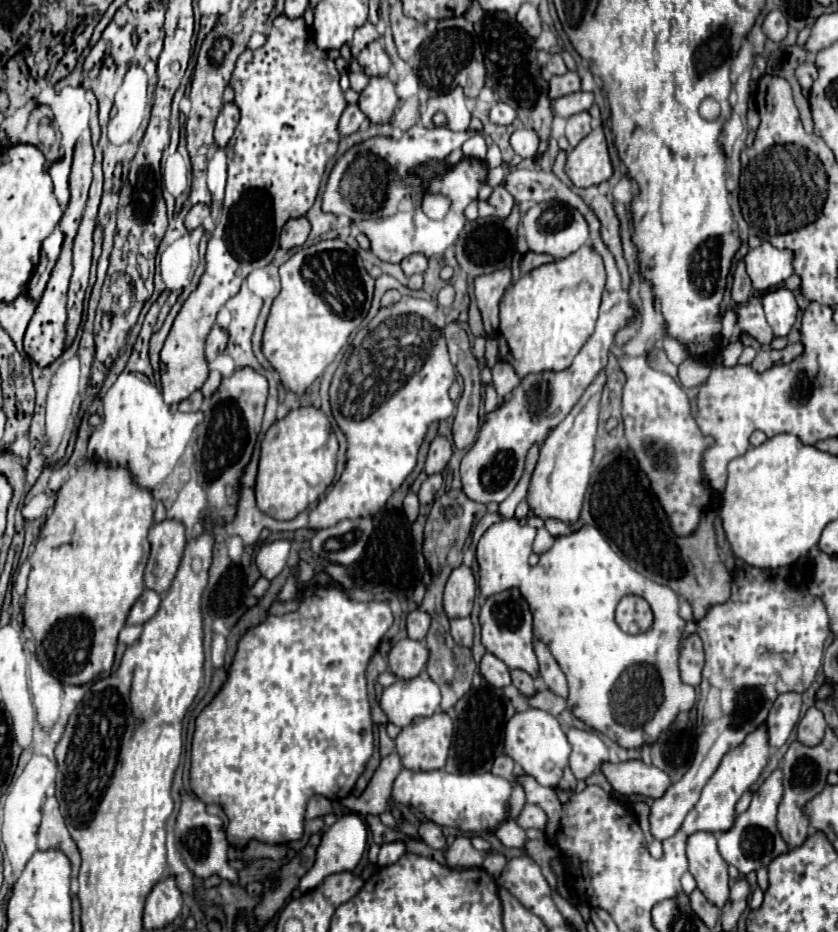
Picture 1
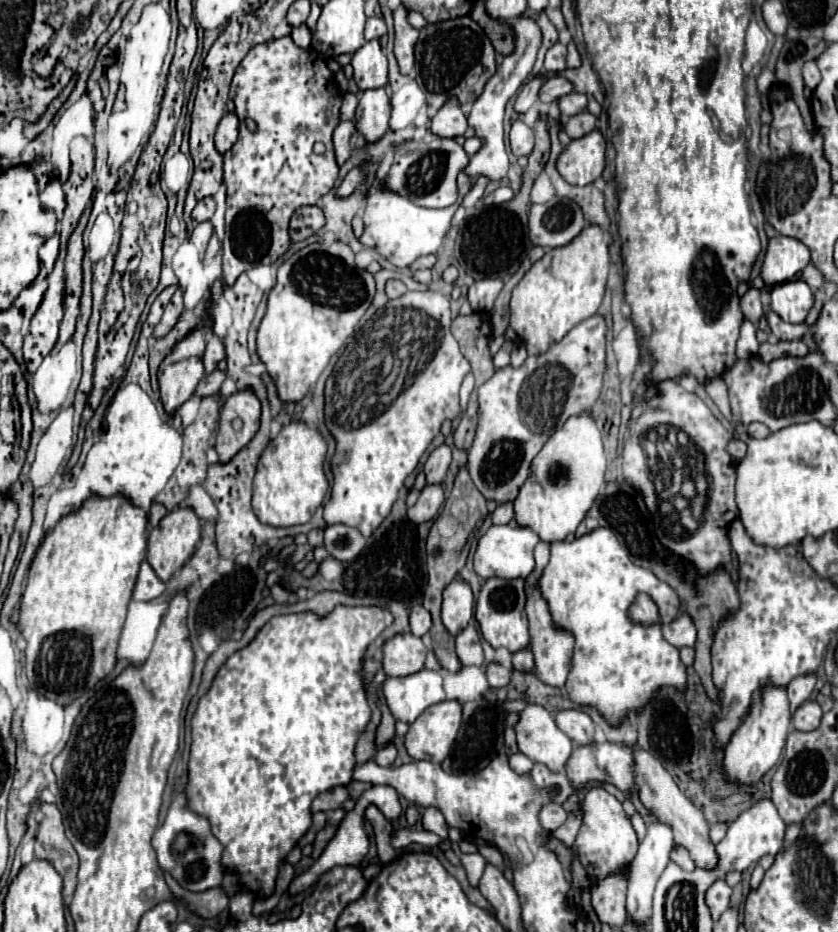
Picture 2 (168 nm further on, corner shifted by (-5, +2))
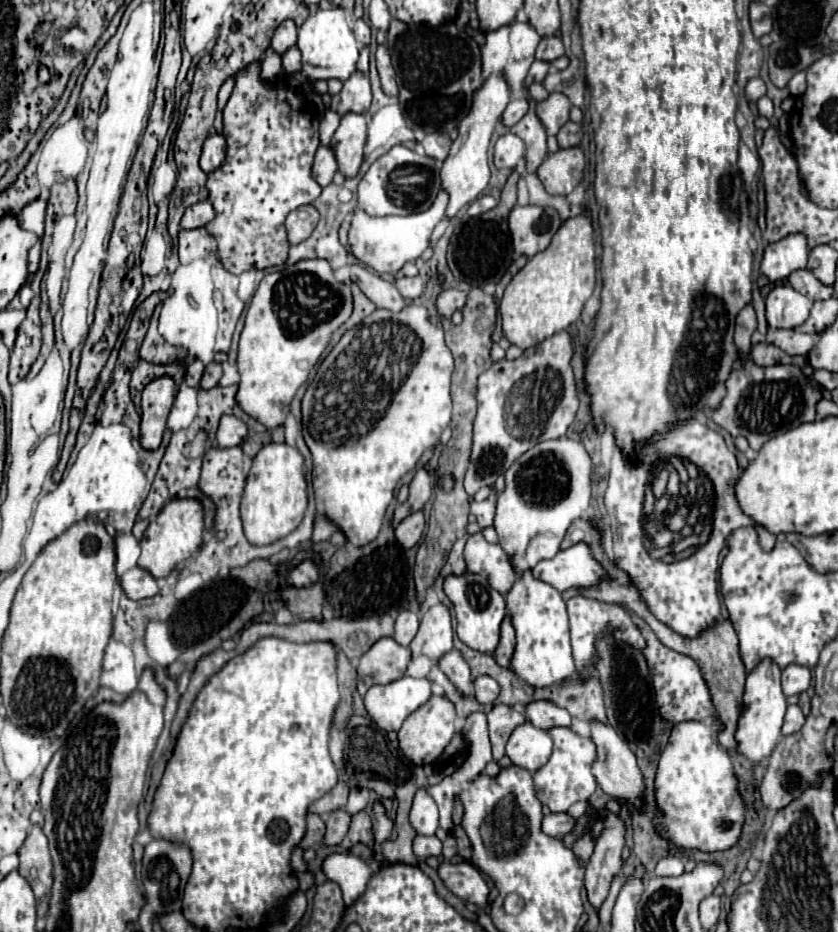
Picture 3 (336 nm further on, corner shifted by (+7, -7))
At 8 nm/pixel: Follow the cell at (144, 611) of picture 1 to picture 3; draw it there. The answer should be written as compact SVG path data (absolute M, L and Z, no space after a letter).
M133 567L127 573L123 573L121 587L129 599L145 599L145 597L153 597L159 593L159 587L153 575L149 575L149 571L141 567Z

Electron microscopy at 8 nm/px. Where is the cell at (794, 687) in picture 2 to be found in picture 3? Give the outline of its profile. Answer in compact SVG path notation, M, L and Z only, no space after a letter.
M789 665L783 669L783 693L789 695L799 695L807 691L811 685L811 671L801 665Z

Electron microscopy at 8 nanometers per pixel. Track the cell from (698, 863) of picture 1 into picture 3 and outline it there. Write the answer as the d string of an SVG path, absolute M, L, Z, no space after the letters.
M591 721L591 739L597 747L597 759L593 761L593 775L599 787L613 799L625 799L633 805L641 805L643 775L629 745L617 735L617 731L613 731L613 727L609 727L607 723L597 723L597 721Z

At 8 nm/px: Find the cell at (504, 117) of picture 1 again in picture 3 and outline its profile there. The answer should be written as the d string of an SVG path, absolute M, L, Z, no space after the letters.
M535 59L533 65L531 65L531 69L529 69L529 75L527 75L525 85L531 85L533 81L543 81L545 75L549 73L549 69L551 69L551 63L549 63L549 61L539 61L539 59Z

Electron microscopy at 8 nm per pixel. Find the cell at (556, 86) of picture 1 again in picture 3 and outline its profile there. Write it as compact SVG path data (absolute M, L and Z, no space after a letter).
M513 99L513 101L509 101L509 105L507 105L507 109L503 111L503 115L501 115L501 123L505 125L505 127L513 127L525 113L527 113L527 101L525 99Z

